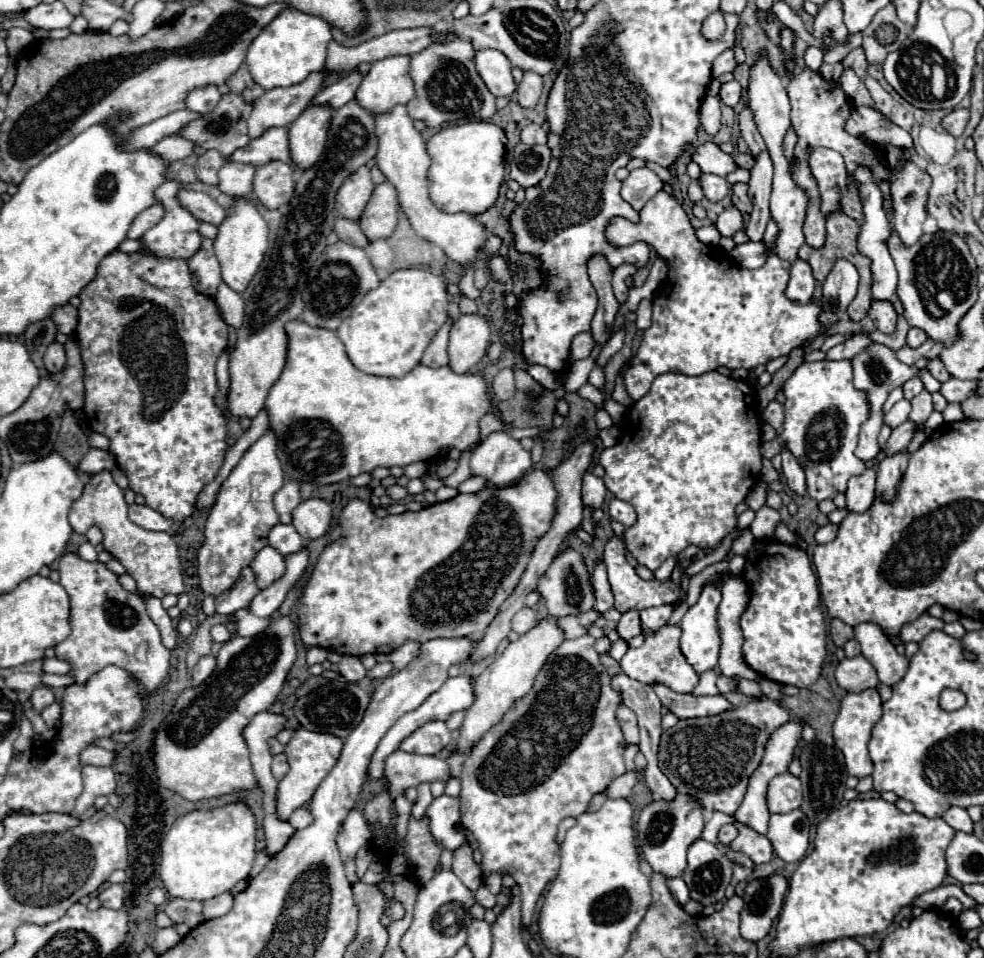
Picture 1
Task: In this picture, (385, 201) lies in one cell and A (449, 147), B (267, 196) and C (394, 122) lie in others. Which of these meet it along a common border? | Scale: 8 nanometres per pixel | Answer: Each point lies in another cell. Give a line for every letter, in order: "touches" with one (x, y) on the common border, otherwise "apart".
A: apart
B: apart
C: touches (397, 193)

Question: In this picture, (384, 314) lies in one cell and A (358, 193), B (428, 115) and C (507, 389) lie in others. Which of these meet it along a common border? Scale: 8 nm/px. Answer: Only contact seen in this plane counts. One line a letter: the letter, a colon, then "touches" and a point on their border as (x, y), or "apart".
A: apart
B: apart
C: apart

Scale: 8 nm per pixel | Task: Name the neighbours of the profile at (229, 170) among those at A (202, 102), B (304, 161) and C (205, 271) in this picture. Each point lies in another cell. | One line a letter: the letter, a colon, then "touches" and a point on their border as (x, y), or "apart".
A: apart
B: apart
C: apart

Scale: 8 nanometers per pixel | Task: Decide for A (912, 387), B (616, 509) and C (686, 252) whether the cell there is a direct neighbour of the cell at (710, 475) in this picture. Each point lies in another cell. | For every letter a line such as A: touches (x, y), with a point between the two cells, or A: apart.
A: apart
B: touches (631, 506)
C: touches (675, 372)

